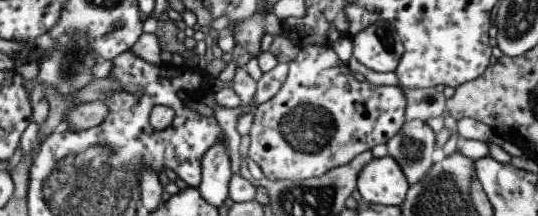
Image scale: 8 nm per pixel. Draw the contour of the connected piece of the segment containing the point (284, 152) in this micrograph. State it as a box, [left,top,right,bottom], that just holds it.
[248,45,407,182]

